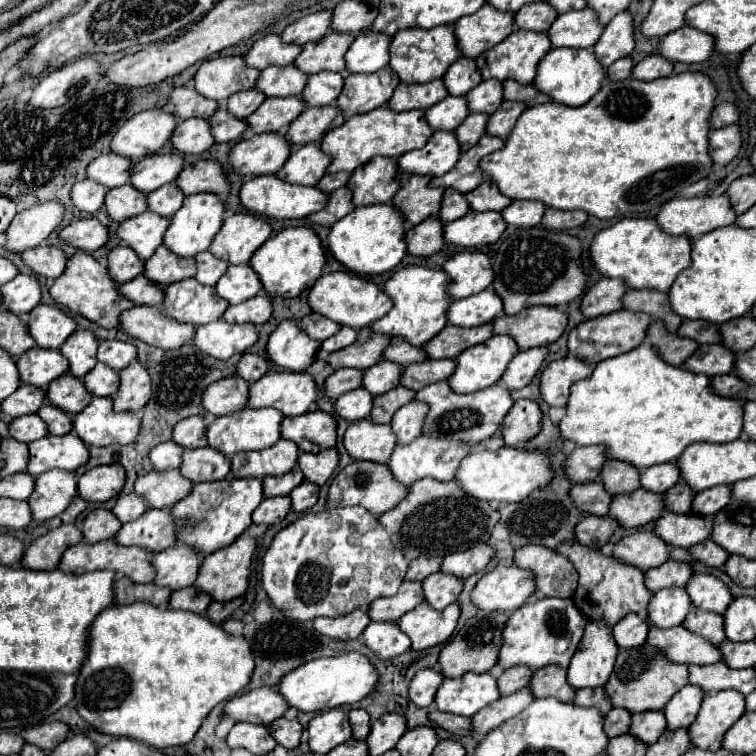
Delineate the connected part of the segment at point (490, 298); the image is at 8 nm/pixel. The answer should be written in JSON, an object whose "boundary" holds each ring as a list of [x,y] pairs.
{"boundary":[[[492,287],[474,297],[452,301],[446,311],[446,319],[454,327],[480,327],[498,315],[502,315],[502,301]]]}

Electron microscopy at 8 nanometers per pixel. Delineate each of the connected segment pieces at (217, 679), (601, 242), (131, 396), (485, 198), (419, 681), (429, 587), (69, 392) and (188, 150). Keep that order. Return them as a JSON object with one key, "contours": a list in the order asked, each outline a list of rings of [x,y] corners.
{"contours":[[[[150,603],[112,605],[90,625],[88,653],[74,689],[74,707],[100,733],[130,737],[156,749],[176,747],[192,741],[204,717],[218,703],[238,695],[248,685],[252,671],[254,657],[250,645],[242,637],[228,637],[206,615],[158,609]]],[[[620,219],[614,227],[602,229],[590,247],[590,263],[592,269],[598,271],[602,277],[620,277],[626,287],[630,289],[656,289],[668,291],[674,283],[676,275],[690,265],[690,241],[686,237],[672,237],[658,229],[654,219]]],[[[138,361],[130,363],[120,371],[120,387],[118,393],[112,397],[114,411],[134,411],[138,413],[152,395],[152,383],[148,371]]],[[[488,179],[484,183],[480,183],[474,191],[464,195],[470,209],[476,213],[484,213],[484,211],[502,211],[504,207],[508,207],[512,201],[508,197],[504,197],[500,193],[500,189],[490,183]]],[[[422,669],[414,675],[414,679],[410,681],[410,699],[412,703],[416,703],[416,707],[428,707],[434,701],[436,689],[440,687],[440,683],[444,681],[442,673],[434,671],[434,669]]],[[[432,573],[422,581],[422,591],[424,591],[424,601],[442,611],[450,603],[456,601],[456,597],[462,591],[462,579],[454,575],[442,575],[442,573]]],[[[68,373],[54,379],[46,389],[46,401],[50,405],[66,411],[68,415],[80,413],[90,403],[90,399],[92,397],[90,397],[90,393],[86,393],[82,381]]],[[[186,119],[180,121],[170,137],[174,151],[184,155],[200,155],[214,145],[210,135],[210,123],[206,119]]]]}

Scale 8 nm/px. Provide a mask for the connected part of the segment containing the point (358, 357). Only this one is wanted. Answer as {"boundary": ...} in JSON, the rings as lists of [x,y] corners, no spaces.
{"boundary":[[[368,327],[358,331],[358,339],[356,343],[352,343],[350,347],[344,347],[340,351],[334,351],[326,357],[326,363],[332,369],[342,369],[342,367],[352,367],[352,369],[368,369],[374,363],[378,363],[382,359],[382,351],[384,347],[390,343],[388,335],[378,335],[372,333]]]}

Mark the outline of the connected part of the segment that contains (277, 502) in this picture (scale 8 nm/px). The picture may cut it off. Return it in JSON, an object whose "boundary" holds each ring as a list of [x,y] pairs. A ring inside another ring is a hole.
{"boundary":[[[290,497],[264,499],[252,513],[252,521],[256,525],[274,525],[282,521],[288,511],[290,511]]]}

